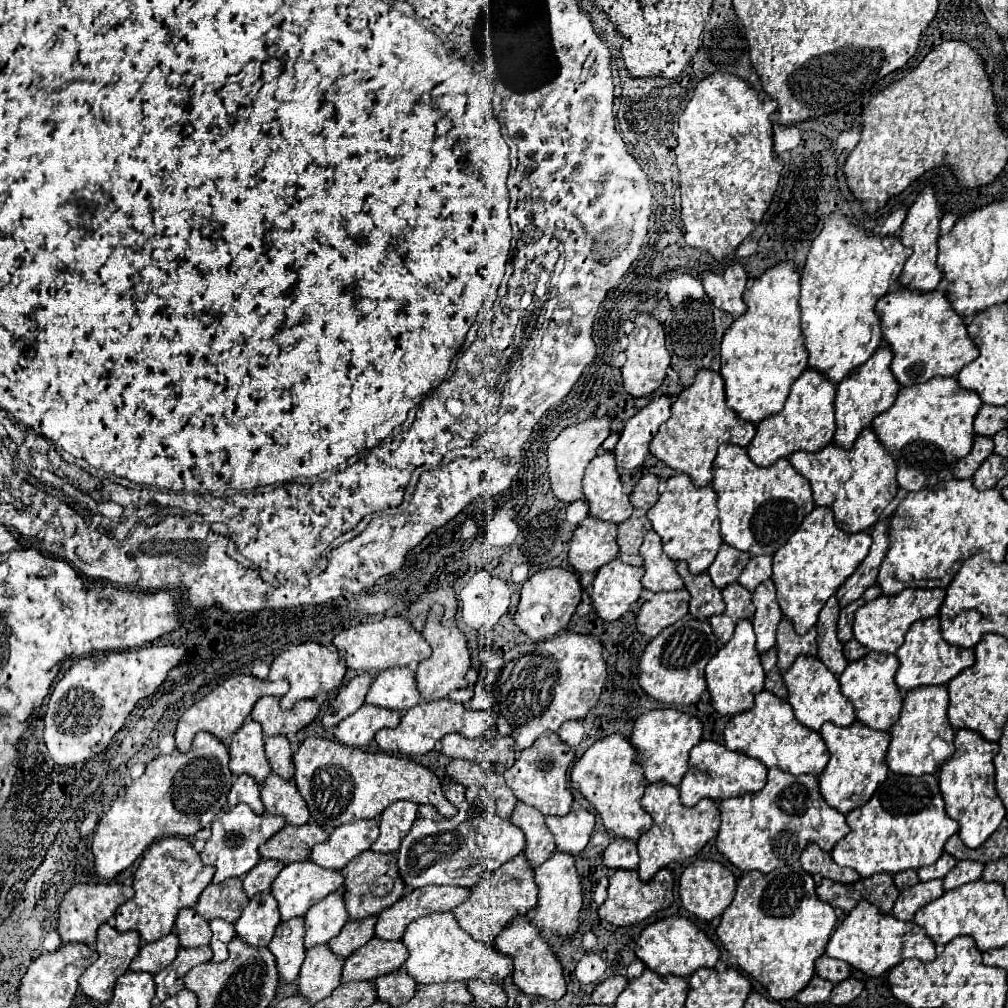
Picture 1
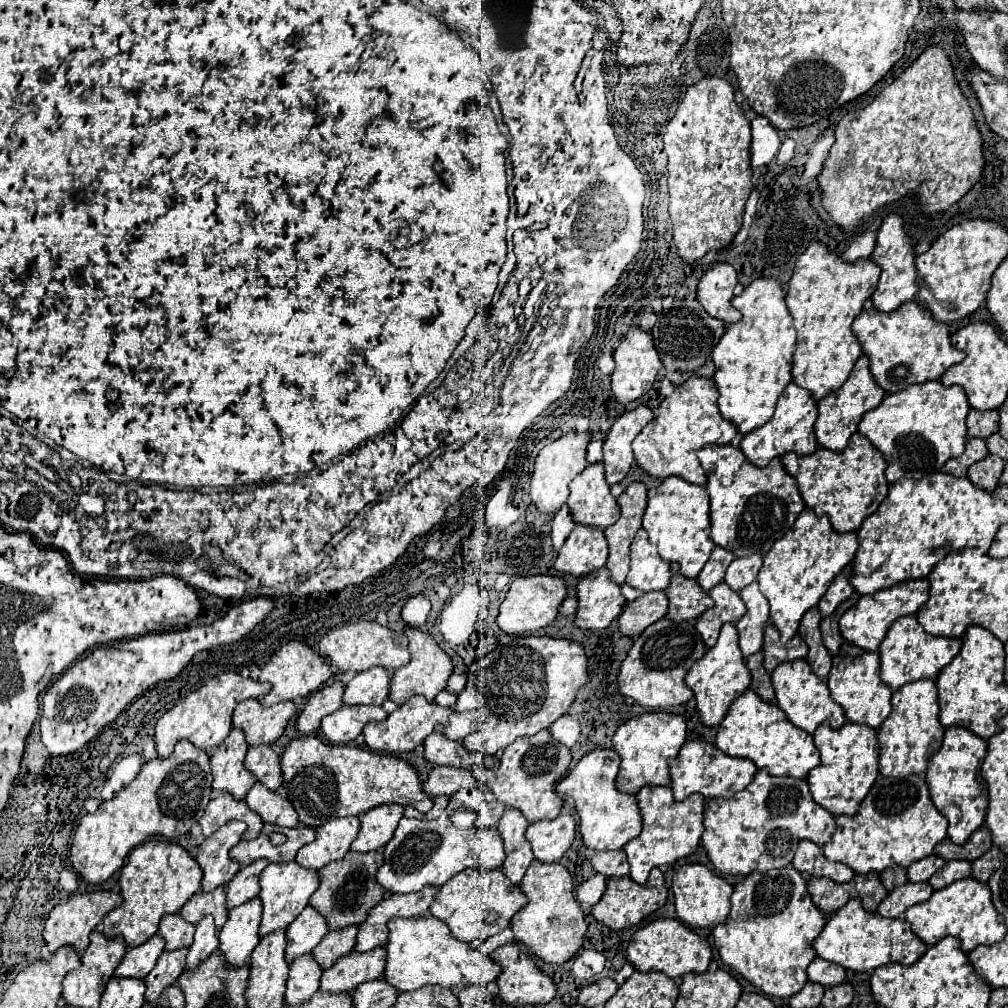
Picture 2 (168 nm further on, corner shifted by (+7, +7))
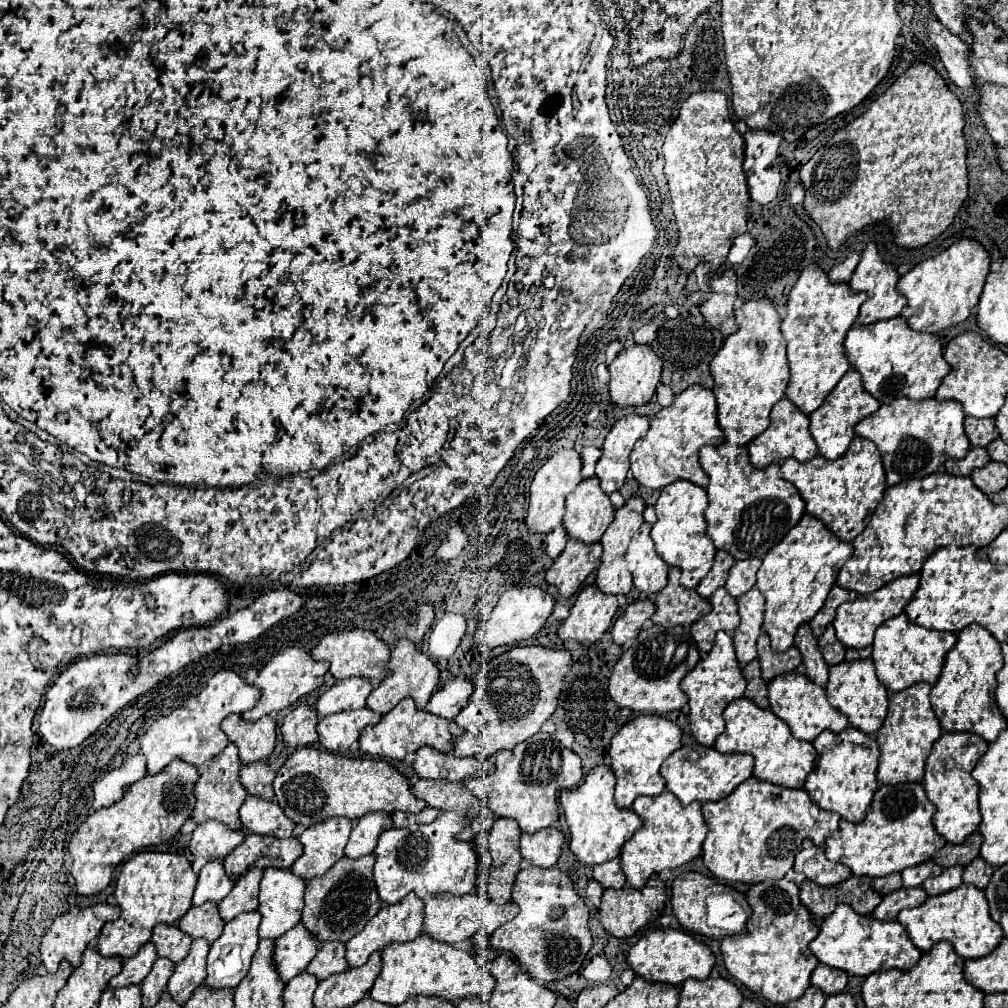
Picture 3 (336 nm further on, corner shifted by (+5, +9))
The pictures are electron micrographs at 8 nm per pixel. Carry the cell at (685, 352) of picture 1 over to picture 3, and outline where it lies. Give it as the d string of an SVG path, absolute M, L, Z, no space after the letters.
M681 315L675 319L667 319L657 333L657 339L651 343L655 355L663 361L661 383L671 387L673 393L681 393L691 385L703 385L707 389L713 387L713 379L709 373L709 363L713 355L721 349L723 335L713 329L701 315Z

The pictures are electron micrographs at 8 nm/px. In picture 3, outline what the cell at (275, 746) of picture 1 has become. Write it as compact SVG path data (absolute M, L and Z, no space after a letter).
M257 761L253 765L243 765L239 771L239 781L247 789L247 793L261 797L265 801L273 799L273 779L275 773L263 761Z

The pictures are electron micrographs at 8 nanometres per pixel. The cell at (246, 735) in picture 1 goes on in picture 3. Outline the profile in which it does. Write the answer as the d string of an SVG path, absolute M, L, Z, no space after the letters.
M229 743L221 755L213 757L209 761L207 767L201 769L201 775L195 783L195 809L191 811L191 819L201 825L209 819L215 819L215 821L221 821L225 823L227 827L231 829L241 829L241 821L239 821L239 807L243 805L245 797L247 797L247 791L245 787L239 783L239 767L241 767L241 761L239 761L239 755L237 755L237 747L233 743Z

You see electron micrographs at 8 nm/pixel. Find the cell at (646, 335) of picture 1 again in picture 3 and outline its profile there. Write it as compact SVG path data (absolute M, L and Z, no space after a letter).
M633 345L623 349L613 363L609 365L611 381L609 381L609 395L617 407L639 407L653 399L655 387L661 377L661 359L653 353L649 345Z

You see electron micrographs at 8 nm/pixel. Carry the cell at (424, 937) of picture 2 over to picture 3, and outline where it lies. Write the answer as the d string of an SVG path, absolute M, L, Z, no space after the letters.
M419 935L409 943L393 943L381 951L381 973L375 979L375 985L369 991L369 997L385 1003L389 1007L397 1007L405 1003L409 997L425 995L439 997L451 1003L457 1003L463 997L471 995L489 995L495 987L495 979L487 969L479 967L475 957L467 951L459 951L447 943L433 941L429 935Z

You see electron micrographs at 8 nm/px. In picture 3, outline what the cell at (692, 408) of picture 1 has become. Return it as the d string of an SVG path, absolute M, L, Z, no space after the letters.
M701 385L687 387L675 395L673 403L661 409L653 419L645 437L641 437L631 451L631 473L639 485L661 489L673 481L685 479L699 487L707 487L709 477L699 465L699 447L721 445L723 433L717 425L717 403L711 389Z

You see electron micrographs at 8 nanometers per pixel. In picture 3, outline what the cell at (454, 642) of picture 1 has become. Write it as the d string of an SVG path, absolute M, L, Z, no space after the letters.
M401 639L391 649L391 657L389 657L389 663L387 663L387 671L389 673L379 683L379 687L371 691L371 695L367 699L367 709L385 715L389 709L393 709L405 697L411 697L417 703L419 709L425 709L425 705L429 703L429 697L435 691L435 685L439 681L439 669L437 669L437 665L427 655L423 655L417 645L413 645L407 639Z

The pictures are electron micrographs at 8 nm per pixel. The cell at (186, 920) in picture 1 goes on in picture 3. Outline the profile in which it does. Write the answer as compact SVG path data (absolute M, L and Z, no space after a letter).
M157 925L153 929L151 943L155 945L159 957L167 957L173 963L183 961L191 947L189 935L181 933L181 929L177 929L175 925Z

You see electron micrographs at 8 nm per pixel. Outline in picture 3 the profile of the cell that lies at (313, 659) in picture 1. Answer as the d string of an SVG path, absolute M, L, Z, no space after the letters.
M285 647L285 649L281 649L259 671L259 675L257 675L257 679L253 683L257 689L261 689L259 703L253 709L241 713L241 717L245 721L257 721L257 719L261 719L265 715L271 715L271 713L277 713L277 711L289 707L289 705L295 705L299 699L303 699L305 695L313 693L315 689L319 689L323 685L323 677L325 677L327 671L329 671L329 663L325 663L325 661L313 661L311 655L305 653L299 647Z

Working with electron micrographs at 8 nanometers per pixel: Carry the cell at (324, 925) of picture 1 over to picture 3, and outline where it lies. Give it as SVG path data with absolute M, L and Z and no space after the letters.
M301 923L293 927L293 931L287 931L281 935L281 939L275 941L273 949L273 963L277 969L277 975L283 983L291 981L295 975L303 973L309 961L315 957L319 949L319 943L311 937Z

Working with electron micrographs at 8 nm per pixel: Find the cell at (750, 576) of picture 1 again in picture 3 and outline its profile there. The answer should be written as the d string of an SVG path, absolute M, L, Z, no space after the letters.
M757 557L737 561L729 571L729 579L725 583L725 589L733 597L741 597L743 593L747 593L755 585L755 573L757 573L759 565L761 565L761 559L757 559Z

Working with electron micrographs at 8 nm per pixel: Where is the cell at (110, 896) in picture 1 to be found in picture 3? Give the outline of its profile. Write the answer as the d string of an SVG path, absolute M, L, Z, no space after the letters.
M99 903L99 905L91 905L87 909L81 909L79 913L65 913L61 917L57 917L51 925L51 929L45 933L43 941L41 941L41 963L47 967L49 973L55 973L59 969L59 963L65 959L71 963L73 969L79 967L83 951L95 943L95 939L99 937L101 927L107 921L115 921L119 919L119 907L109 905L109 903Z

